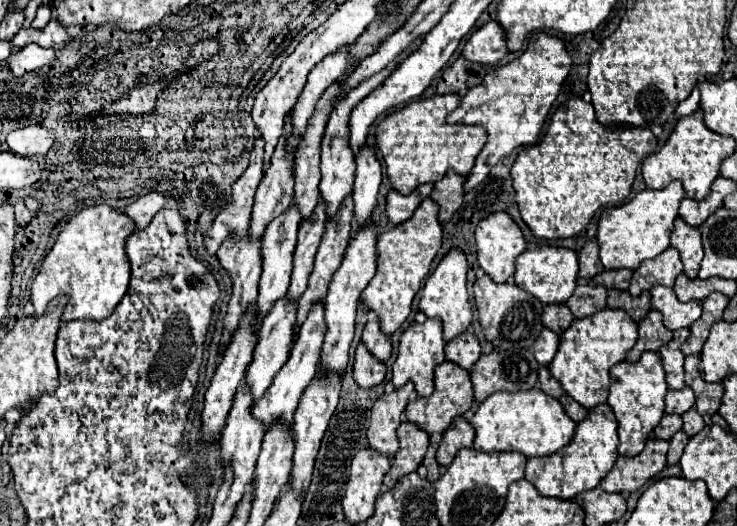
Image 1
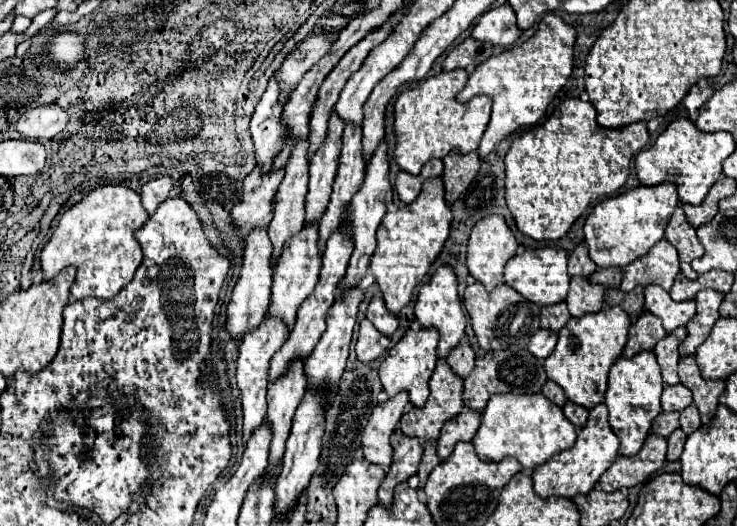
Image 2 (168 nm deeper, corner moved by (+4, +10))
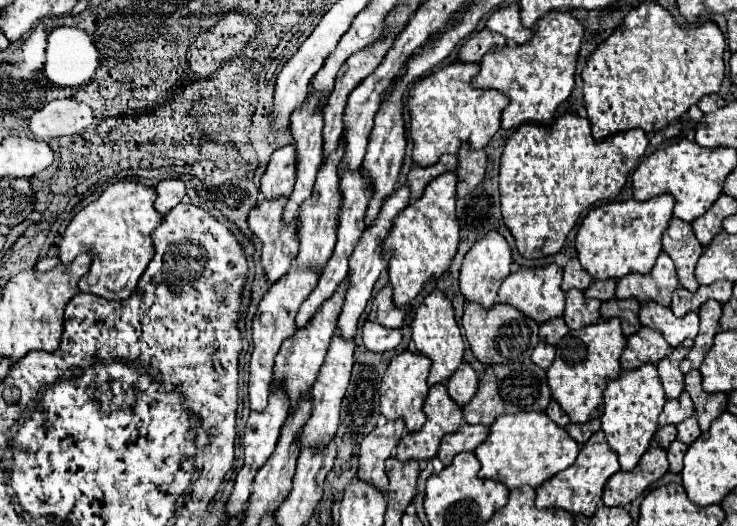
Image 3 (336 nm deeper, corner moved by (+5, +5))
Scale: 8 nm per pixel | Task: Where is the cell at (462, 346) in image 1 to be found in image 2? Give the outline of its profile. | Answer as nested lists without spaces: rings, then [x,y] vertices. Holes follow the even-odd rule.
[[[463,340],[449,356],[447,356],[447,364],[451,366],[453,374],[457,374],[459,378],[467,378],[471,374],[471,370],[475,368],[475,352],[473,348],[467,344],[467,340]]]

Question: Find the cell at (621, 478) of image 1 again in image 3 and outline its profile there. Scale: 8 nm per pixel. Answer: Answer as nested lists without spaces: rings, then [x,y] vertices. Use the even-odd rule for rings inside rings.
[[[650,447],[640,463],[632,471],[614,473],[604,487],[602,501],[606,507],[628,505],[638,495],[642,495],[652,483],[656,483],[668,471],[668,459],[662,447]]]

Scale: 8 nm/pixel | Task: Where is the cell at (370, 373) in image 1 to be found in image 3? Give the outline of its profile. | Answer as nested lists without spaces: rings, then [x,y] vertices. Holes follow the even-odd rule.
[[[366,321],[362,327],[362,341],[368,351],[384,353],[384,351],[398,347],[398,343],[402,341],[402,333],[400,329],[386,329],[378,323]]]

